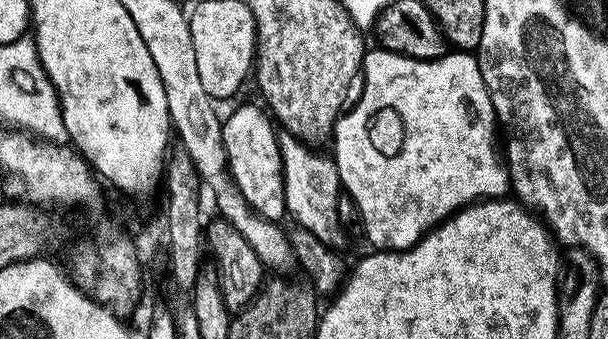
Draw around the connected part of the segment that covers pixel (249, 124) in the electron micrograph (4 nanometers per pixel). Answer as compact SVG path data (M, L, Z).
M242 104L230 117L227 115L222 126L222 145L226 151L230 177L248 206L264 219L278 222L281 216L287 215L282 155L278 149L279 133L274 132L271 117L259 108L254 104Z

